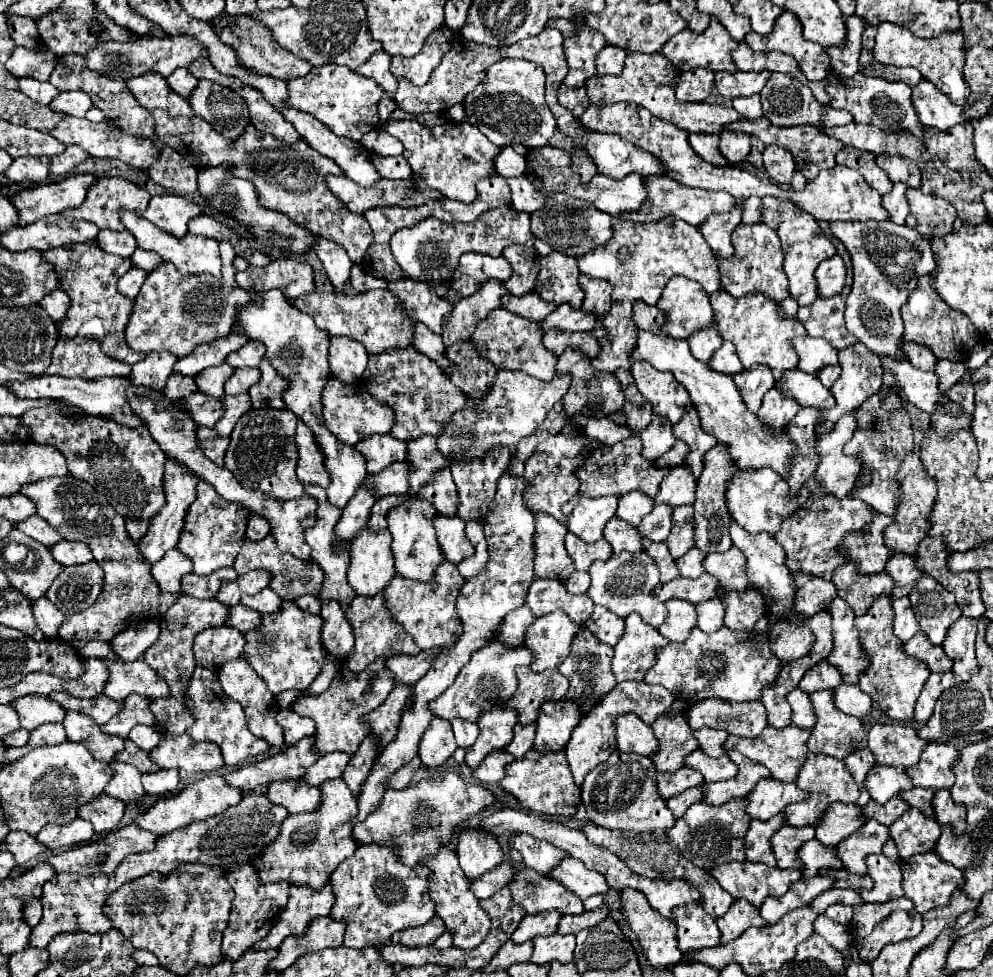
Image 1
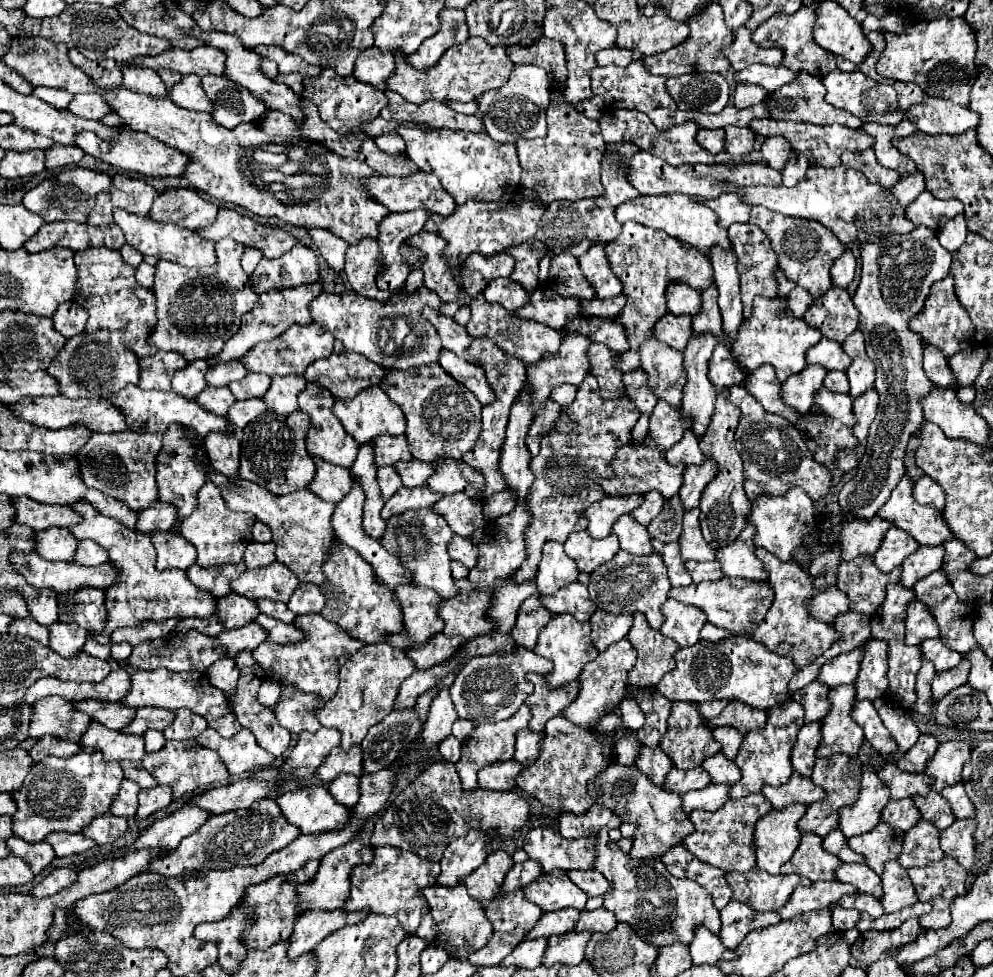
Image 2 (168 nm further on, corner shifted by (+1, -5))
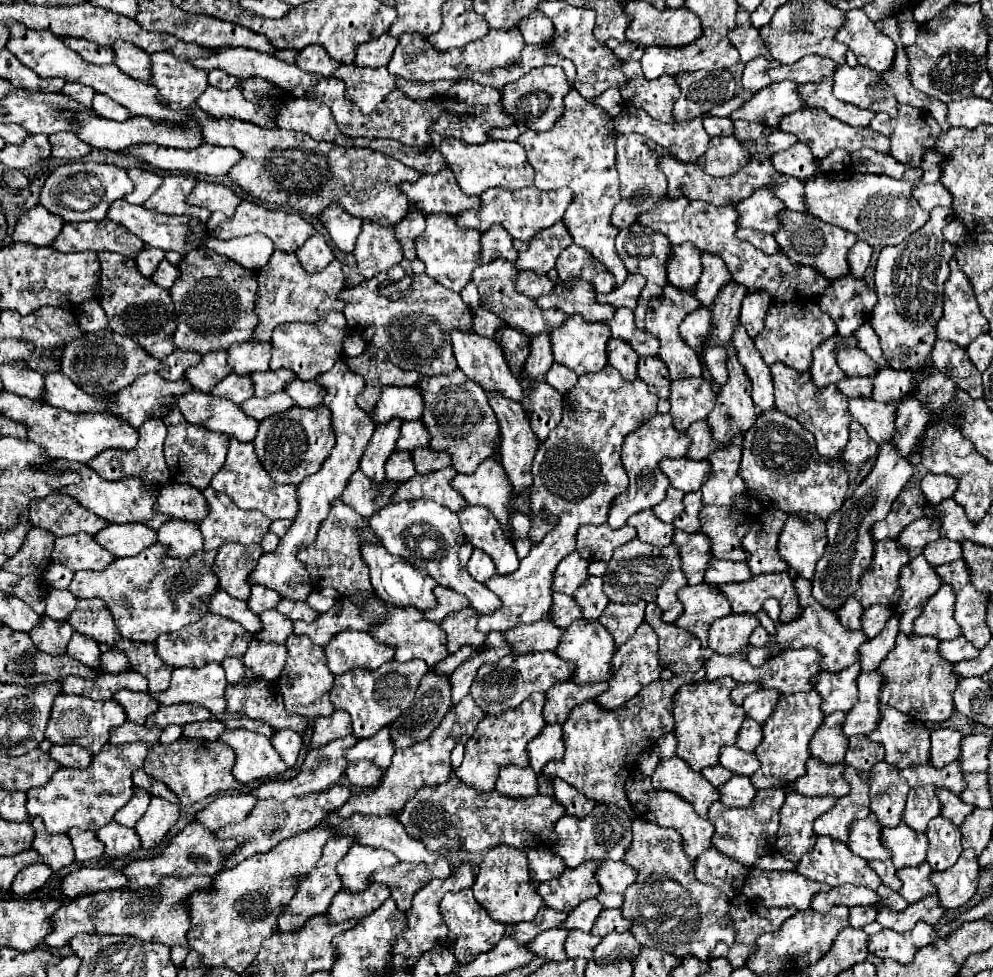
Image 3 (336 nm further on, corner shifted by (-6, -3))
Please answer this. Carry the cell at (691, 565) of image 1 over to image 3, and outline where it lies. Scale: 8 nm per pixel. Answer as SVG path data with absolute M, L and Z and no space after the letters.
M713 558L707 572L705 572L705 582L707 584L733 584L733 582L745 582L753 578L747 562L723 562Z

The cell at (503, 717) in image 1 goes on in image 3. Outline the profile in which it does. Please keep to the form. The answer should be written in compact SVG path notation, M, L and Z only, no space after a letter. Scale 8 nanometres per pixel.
M531 694L525 702L521 702L515 710L507 710L497 716L485 716L479 724L471 740L465 744L465 760L459 768L455 768L455 774L469 786L475 786L479 792L493 790L497 774L503 766L515 764L521 768L529 766L527 758L527 744L541 734L541 730L547 726L543 718L543 694Z

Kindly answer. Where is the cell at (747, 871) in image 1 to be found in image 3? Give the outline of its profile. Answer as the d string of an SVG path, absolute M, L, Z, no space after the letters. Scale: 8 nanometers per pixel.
M751 870L743 886L743 894L749 902L759 906L795 906L797 910L811 908L811 898L819 892L829 892L831 886L823 882L811 882L797 872L763 872Z

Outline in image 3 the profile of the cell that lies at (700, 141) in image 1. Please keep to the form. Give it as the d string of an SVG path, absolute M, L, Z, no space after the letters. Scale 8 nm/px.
M705 116L703 126L709 136L729 136L733 134L733 122L731 118L715 118L715 116Z

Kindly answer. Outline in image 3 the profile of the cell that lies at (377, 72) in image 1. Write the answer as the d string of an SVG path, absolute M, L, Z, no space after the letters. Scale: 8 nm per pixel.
M383 34L381 38L373 38L371 42L363 42L355 48L355 64L369 66L369 68L387 66L395 46L397 46L397 40L391 34Z

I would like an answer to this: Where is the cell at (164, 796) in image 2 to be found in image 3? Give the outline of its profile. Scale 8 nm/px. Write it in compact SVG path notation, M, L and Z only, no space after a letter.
M151 798L151 804L145 816L137 822L135 832L141 838L141 848L151 850L161 844L161 840L169 834L179 818L179 808L163 798Z

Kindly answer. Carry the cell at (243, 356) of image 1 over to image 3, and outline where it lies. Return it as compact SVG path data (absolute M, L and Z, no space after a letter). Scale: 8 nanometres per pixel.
M329 310L319 318L319 322L313 324L287 324L277 326L275 334L271 338L273 344L273 358L271 358L271 370L277 368L289 368L297 374L299 380L313 380L315 376L327 372L335 360L343 354L343 338L347 334L347 322L341 312Z

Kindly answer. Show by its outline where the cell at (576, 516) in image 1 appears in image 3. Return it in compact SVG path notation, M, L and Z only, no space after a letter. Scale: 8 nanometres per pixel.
M659 412L653 418L649 418L643 426L639 426L639 430L633 430L631 434L627 434L627 438L623 442L621 462L623 462L623 468L627 470L627 476L629 476L629 488L627 488L627 492L623 492L621 496L617 496L613 500L613 506L609 512L609 526L611 528L621 528L631 514L637 514L639 510L647 510L647 508L653 508L659 502L663 502L665 492L669 488L669 478L659 470L659 462L663 458L687 456L689 444L691 444L691 440L687 438L687 434L675 430L671 416L659 414Z

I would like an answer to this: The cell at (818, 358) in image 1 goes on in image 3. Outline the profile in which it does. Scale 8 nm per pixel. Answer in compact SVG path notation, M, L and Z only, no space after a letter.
M843 348L837 352L837 362L847 376L875 376L875 364L859 348Z

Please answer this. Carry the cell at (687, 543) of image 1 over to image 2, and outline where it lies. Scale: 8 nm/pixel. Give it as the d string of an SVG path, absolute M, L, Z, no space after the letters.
M686 510L684 514L684 528L680 534L680 554L684 560L714 560L714 550L704 542L702 532L700 532L700 522L698 522L700 510Z

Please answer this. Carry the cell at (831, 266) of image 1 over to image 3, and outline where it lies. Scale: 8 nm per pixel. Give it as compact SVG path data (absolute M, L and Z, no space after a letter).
M857 240L857 244L849 250L849 266L851 266L851 274L853 276L863 278L865 270L869 268L871 254L873 254L873 248L867 242Z

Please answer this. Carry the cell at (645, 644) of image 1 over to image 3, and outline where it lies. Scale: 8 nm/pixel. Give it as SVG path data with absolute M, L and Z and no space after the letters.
M653 602L647 604L645 622L649 622L659 636L661 664L665 668L673 670L673 674L681 674L687 670L697 672L699 668L703 668L705 658L711 658L713 650L701 646L701 642L697 638L693 638L691 632L687 632L675 624L661 622L661 614L663 612L659 610L659 606L655 606Z

